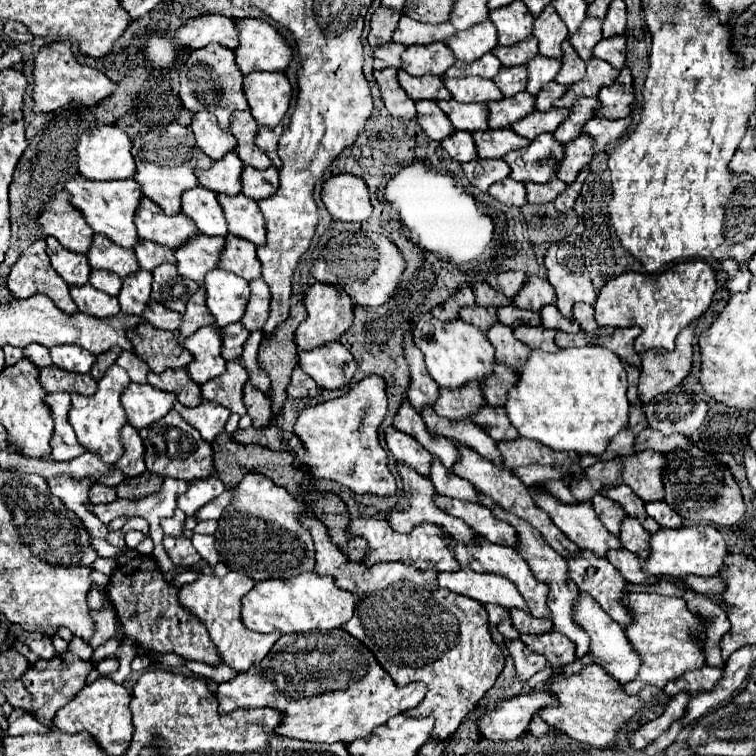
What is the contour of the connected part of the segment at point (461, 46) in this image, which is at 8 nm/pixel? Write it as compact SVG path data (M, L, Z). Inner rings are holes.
M490 19L486 23L480 23L478 27L470 27L466 31L456 31L446 45L452 49L452 53L460 61L476 61L484 53L490 53L498 45L498 35L494 23Z

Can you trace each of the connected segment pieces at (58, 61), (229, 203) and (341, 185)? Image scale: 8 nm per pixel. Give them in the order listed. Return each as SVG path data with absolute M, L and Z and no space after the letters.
M60 41L60 43L42 47L34 59L34 77L36 77L36 87L34 87L32 99L34 99L36 113L62 109L64 103L74 103L78 107L94 107L102 99L106 99L110 93L114 93L118 87L102 71L80 65L72 55L70 41Z
M218 195L218 201L224 209L228 221L228 233L250 243L264 245L266 243L266 221L254 199L246 195Z
M340 173L330 177L322 189L322 201L338 221L366 221L372 215L368 185L362 177Z

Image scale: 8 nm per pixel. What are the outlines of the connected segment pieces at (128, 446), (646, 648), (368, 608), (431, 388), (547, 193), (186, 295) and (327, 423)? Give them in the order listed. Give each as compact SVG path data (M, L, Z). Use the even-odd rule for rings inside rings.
M132 425L122 427L122 443L124 443L124 455L116 463L116 467L122 469L128 477L142 475L146 471L146 465L144 465L144 445L138 429L134 429Z
M630 593L624 603L634 615L634 623L626 627L626 633L644 659L638 679L624 685L626 693L636 695L644 685L656 685L662 689L670 679L706 665L702 651L706 623L696 613L692 613L680 597L664 597L658 593Z
M308 515L302 523L310 529L314 539L314 571L332 575L340 589L358 597L354 617L342 629L366 643L398 685L412 681L426 683L428 693L424 701L406 715L422 717L434 713L434 737L444 739L452 735L504 669L504 653L490 635L484 605L458 595L456 607L464 615L438 615L436 569L420 571L406 563L378 563L366 569L362 563L350 563L342 551L330 543L326 527L314 515Z
M406 337L406 361L410 365L410 389L408 389L408 399L412 403L412 407L422 413L424 409L432 407L434 401L438 399L438 385L430 379L426 365L424 365L424 355L422 351L418 351L418 347L414 345L412 337Z
M550 179L550 183L538 185L538 183L526 183L528 191L528 203L552 203L568 185L560 179Z
M166 263L158 265L154 271L154 283L152 283L152 299L172 311L184 313L186 301L198 291L198 283L184 279L176 265Z
M370 375L352 385L344 397L302 409L294 425L294 433L302 441L302 447L296 451L296 463L308 465L314 479L336 479L356 493L372 493L378 497L398 495L396 479L388 469L388 455L378 439L386 411L386 383L378 375Z

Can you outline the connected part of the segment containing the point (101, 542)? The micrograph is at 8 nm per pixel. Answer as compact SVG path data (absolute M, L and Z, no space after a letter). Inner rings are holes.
M91 537L91 541L92 546L101 558L113 558L115 554L123 551L123 548L114 547L104 539Z

